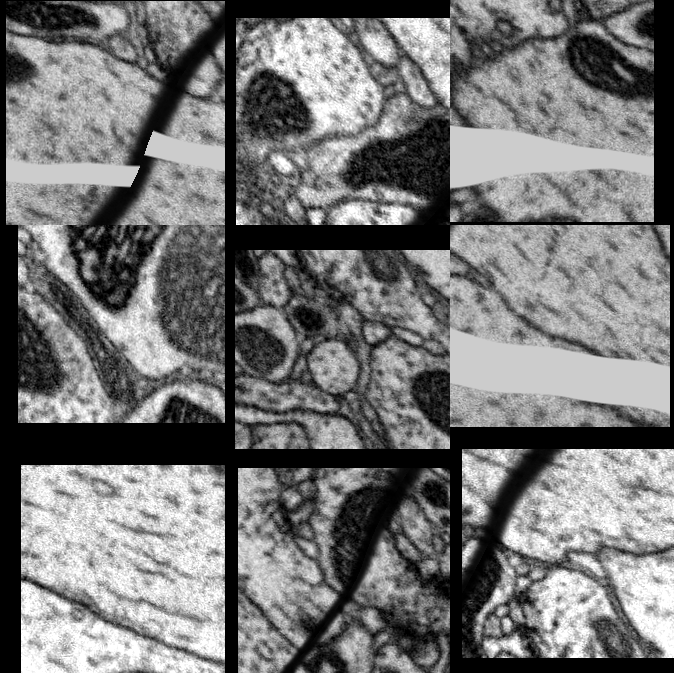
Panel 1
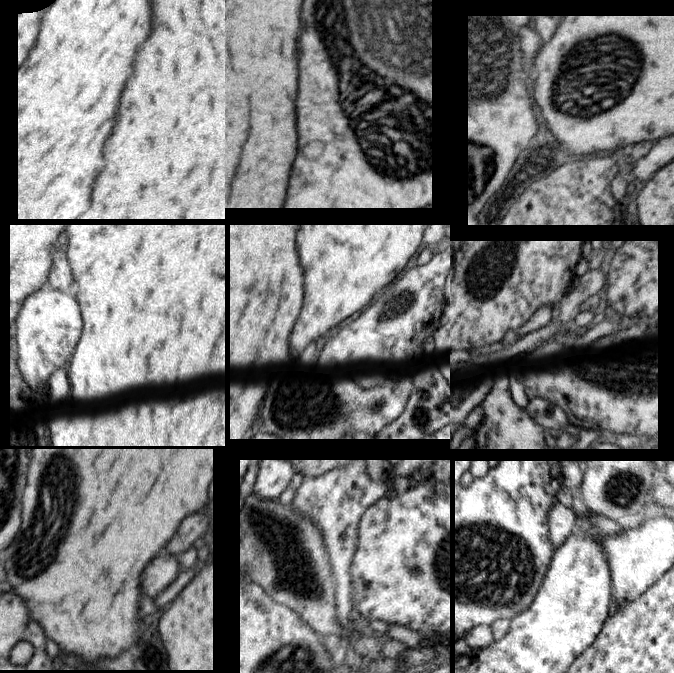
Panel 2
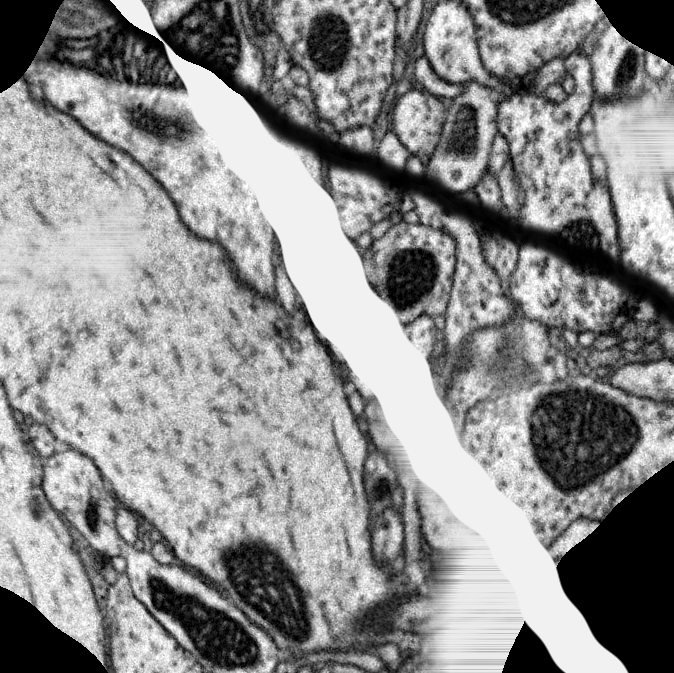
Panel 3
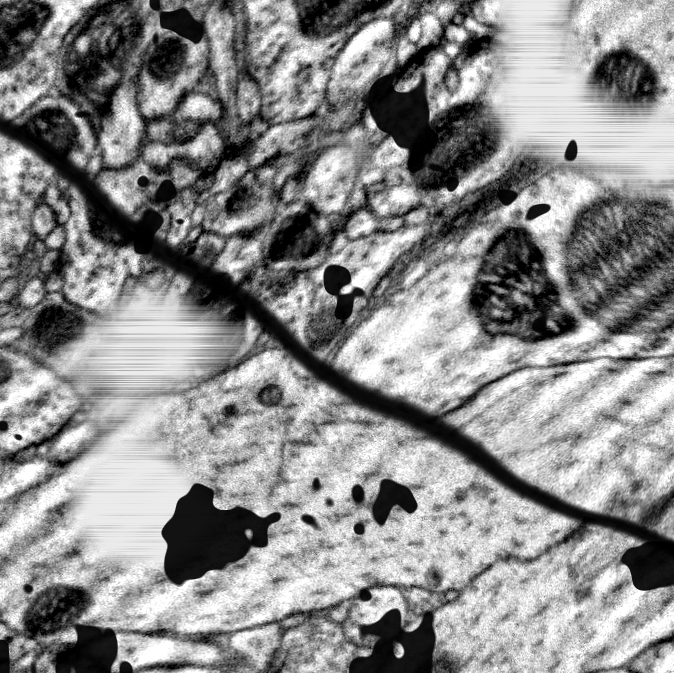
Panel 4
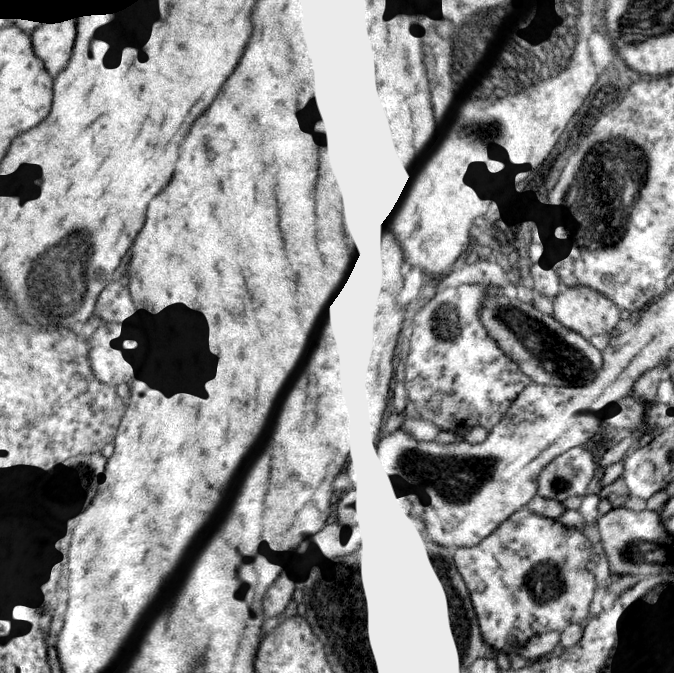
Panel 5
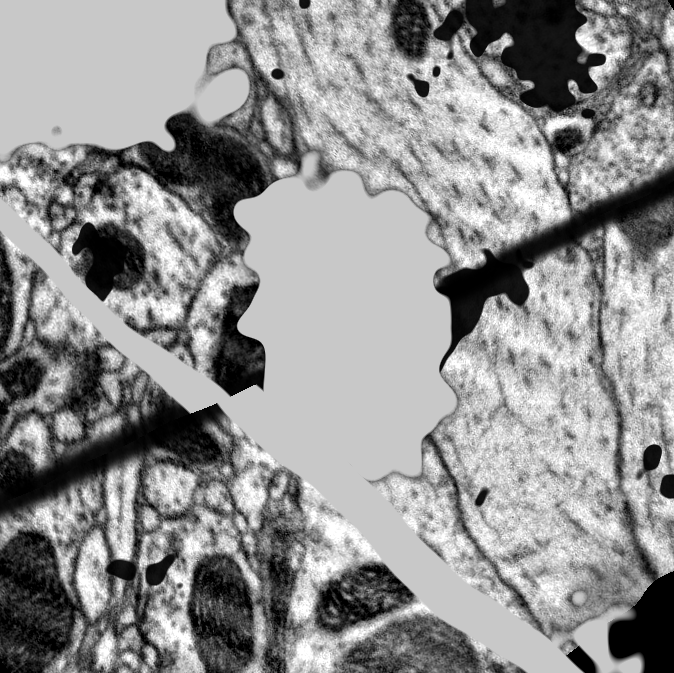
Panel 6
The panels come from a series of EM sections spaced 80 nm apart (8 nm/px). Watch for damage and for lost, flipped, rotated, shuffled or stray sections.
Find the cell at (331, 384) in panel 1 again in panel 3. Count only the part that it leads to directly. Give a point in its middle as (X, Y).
(419, 118)

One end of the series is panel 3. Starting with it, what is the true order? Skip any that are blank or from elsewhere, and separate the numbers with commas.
3, 2, 1, 4, 6, 5

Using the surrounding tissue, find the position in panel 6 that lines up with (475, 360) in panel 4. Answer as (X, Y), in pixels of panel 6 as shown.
(427, 509)

